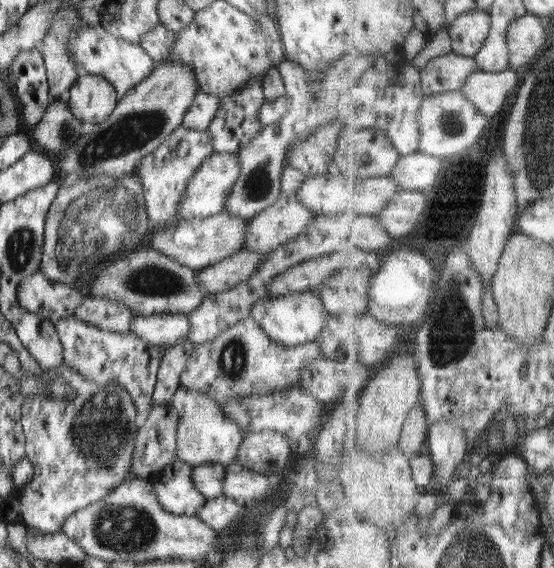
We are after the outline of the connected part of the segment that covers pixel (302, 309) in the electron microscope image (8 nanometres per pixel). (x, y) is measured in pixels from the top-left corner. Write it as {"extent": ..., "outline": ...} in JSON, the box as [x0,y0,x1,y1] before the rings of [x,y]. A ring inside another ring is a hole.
{"extent":[250,292,329,346],"outline":[[[291,292],[263,296],[251,309],[250,317],[262,327],[268,338],[284,346],[300,346],[317,341],[324,323],[328,322],[329,309],[315,292]]]}

